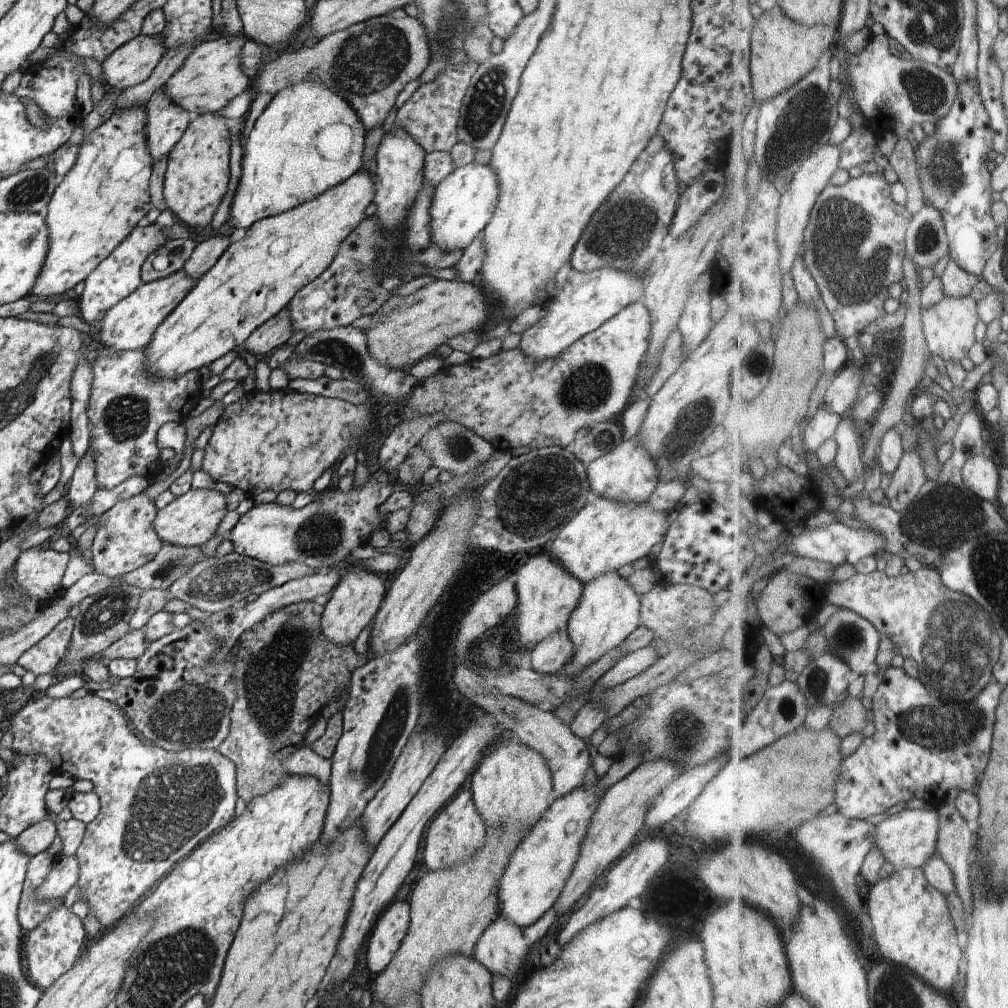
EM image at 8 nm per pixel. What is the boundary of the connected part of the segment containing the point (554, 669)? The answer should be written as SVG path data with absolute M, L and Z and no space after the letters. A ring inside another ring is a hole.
M566 629L541 640L531 653L532 669L543 675L558 675L573 658L573 642Z

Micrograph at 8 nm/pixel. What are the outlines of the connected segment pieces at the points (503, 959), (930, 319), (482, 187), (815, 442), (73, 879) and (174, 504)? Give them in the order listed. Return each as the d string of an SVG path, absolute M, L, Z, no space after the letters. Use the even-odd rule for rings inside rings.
M552 906L533 925L523 929L522 926L516 926L513 922L507 921L506 917L499 915L484 929L484 932L482 932L480 938L476 941L473 956L492 975L504 975L514 981L514 976L516 976L516 972L520 968L522 958L526 954L530 954L530 947L534 946L535 942L539 942L539 939L550 930L551 923L557 917L558 914L556 914L554 906Z
M946 295L938 304L927 309L923 307L926 338L930 343L932 355L949 359L964 360L970 350L981 339L984 324L981 318L980 302L974 296Z
M472 161L456 167L436 186L430 207L432 242L445 251L466 248L478 234L482 233L499 199L499 182L490 164Z
M822 402L818 412L805 428L805 449L816 453L816 450L820 450L826 440L834 439L842 419L841 414L830 410L830 407Z
M76 856L60 857L56 866L47 874L46 880L38 887L35 895L39 901L59 899L79 881L79 862Z
M190 489L185 494L177 496L166 508L157 511L153 518L153 527L161 541L181 547L202 546L215 536L218 524L226 516L226 489Z

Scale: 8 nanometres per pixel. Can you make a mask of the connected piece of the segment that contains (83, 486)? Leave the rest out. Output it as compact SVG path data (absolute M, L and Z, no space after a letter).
M92 434L89 447L78 461L77 467L66 486L65 496L70 502L72 509L86 506L94 492L99 489L97 483L97 470L95 467L95 456L93 455Z

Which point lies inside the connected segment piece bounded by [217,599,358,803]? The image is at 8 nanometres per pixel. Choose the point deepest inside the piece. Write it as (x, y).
(298, 669)

